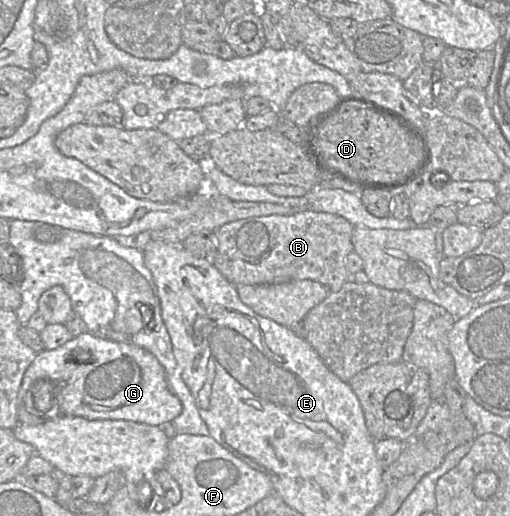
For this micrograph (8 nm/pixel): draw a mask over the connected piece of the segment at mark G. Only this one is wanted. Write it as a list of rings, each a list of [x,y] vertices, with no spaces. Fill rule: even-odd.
[[[88,332],[73,337],[56,349],[37,353],[23,376],[18,393],[18,422],[29,426],[59,414],[164,426],[181,412],[182,404],[170,391],[165,370],[151,352],[137,345],[98,338]],[[31,386],[35,389],[33,397],[41,397],[41,403],[48,406],[44,416],[32,414],[31,400],[26,404],[23,400]]]

